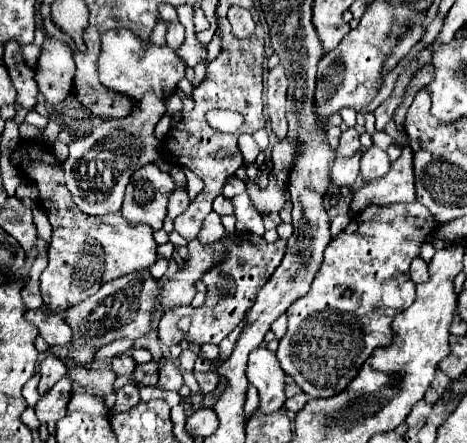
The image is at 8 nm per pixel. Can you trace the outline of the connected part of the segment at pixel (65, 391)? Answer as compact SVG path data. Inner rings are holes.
M67 374L65 378L61 378L47 394L43 394L35 406L37 418L41 422L57 422L67 414L67 404L71 398L71 388L73 388L73 380Z

